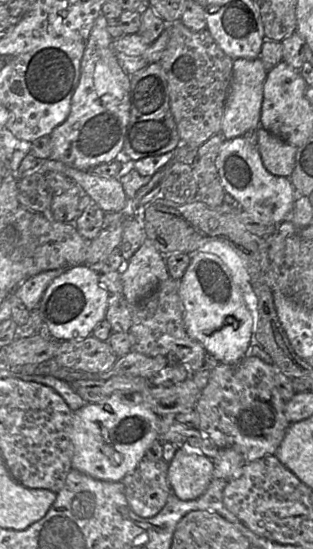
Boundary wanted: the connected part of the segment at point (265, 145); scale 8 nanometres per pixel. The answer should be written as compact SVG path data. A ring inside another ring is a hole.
M257 128L257 148L265 168L275 176L290 177L294 169L297 147L274 136L265 128Z

